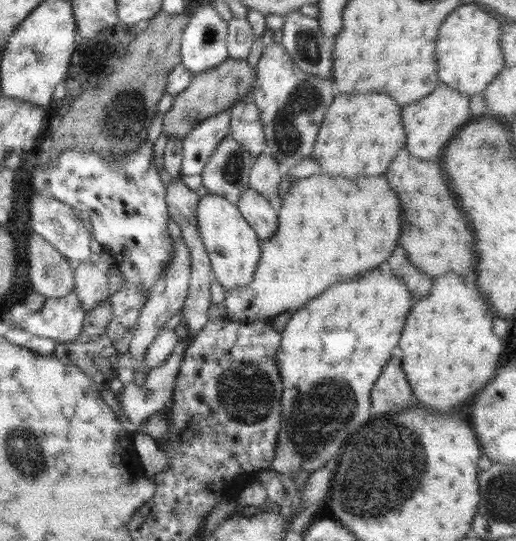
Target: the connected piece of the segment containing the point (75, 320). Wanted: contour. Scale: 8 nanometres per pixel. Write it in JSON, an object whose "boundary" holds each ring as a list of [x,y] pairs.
{"boundary":[[[72,292],[63,298],[46,299],[43,308],[22,320],[20,326],[42,338],[78,344],[79,338],[84,335],[84,318],[85,311]]]}

